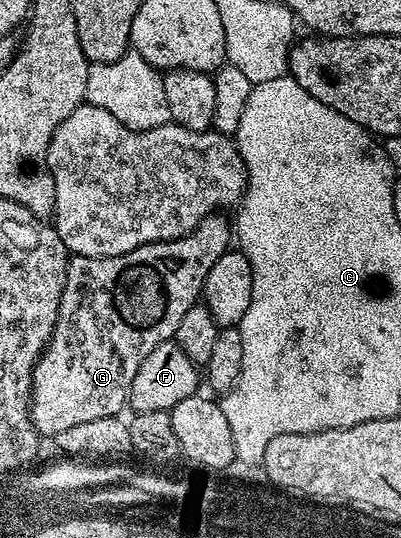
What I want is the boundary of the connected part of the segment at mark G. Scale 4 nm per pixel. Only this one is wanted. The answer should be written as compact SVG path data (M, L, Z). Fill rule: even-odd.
M214 212L209 214L191 233L176 238L173 242L143 244L123 256L115 256L114 258L70 257L63 296L59 300L59 316L55 320L55 328L49 338L49 343L45 346L41 358L33 369L33 393L31 395L29 415L33 418L33 426L38 435L45 436L45 434L49 434L49 436L56 436L67 428L75 428L75 424L87 424L87 420L111 418L120 415L122 413L121 409L126 409L129 400L129 389L135 380L135 372L139 372L143 360L147 360L147 356L151 356L151 352L155 352L155 348L159 348L159 344L170 341L176 335L179 323L182 322L187 308L198 305L199 299L202 297L207 272L211 272L211 268L215 268L219 256L223 256L231 248L231 222L229 218L227 220L221 214L224 213Z

